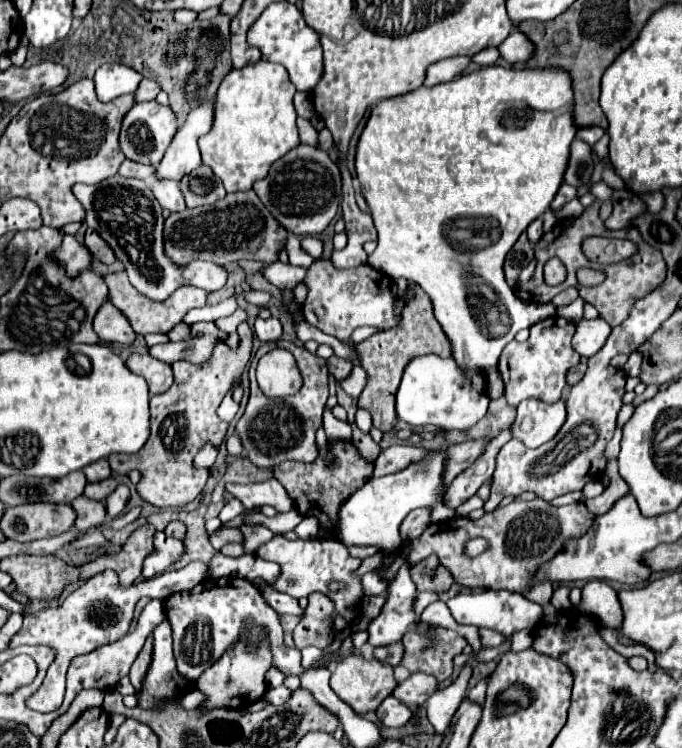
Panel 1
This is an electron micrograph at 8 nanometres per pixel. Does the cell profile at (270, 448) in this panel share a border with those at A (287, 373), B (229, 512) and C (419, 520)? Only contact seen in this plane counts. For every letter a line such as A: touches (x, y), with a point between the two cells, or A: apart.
A: touches (298, 370)
B: apart
C: apart

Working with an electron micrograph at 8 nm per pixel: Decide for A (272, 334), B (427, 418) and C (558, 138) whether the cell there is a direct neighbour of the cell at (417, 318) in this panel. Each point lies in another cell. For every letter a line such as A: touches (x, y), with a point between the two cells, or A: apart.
A: apart
B: touches (402, 373)
C: touches (436, 317)

